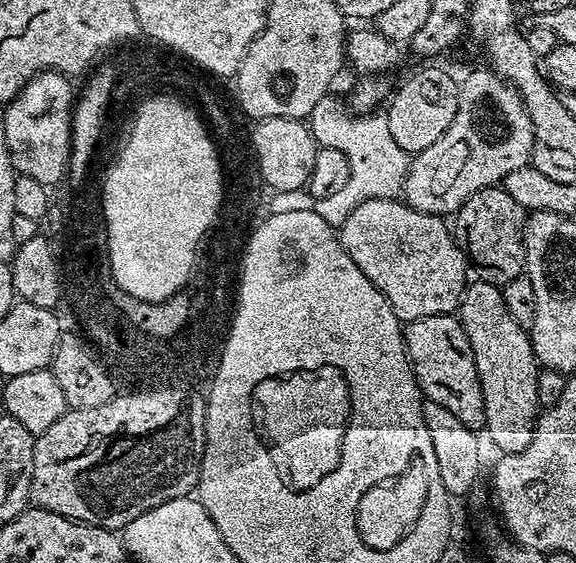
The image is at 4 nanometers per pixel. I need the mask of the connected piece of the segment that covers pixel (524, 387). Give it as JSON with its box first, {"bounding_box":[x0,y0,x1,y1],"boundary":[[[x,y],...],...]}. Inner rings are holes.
{"bounding_box":[456,279,540,454],"boundary":[[[474,279],[467,284],[466,289],[462,293],[462,301],[458,304],[456,316],[464,327],[464,335],[468,335],[468,343],[472,343],[472,355],[476,359],[476,371],[480,375],[480,383],[484,391],[484,415],[486,416],[485,436],[490,436],[490,441],[499,450],[499,454],[519,453],[524,451],[524,447],[528,447],[528,443],[532,443],[532,435],[534,434],[534,423],[540,416],[540,406],[538,396],[536,395],[536,379],[538,378],[539,363],[538,357],[534,354],[534,348],[530,342],[530,334],[520,323],[516,323],[516,319],[512,319],[512,315],[508,311],[508,307],[504,307],[504,299],[502,298],[501,288],[481,279]]]}

